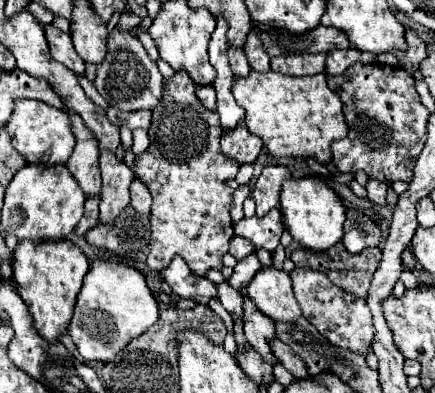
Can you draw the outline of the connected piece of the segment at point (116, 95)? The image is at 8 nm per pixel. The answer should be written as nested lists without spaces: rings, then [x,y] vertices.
[[[112,28],[108,34],[108,52],[104,60],[96,66],[94,86],[110,106],[118,106],[120,110],[128,112],[154,108],[162,98],[162,74],[156,62],[148,56],[136,36],[118,28]]]

